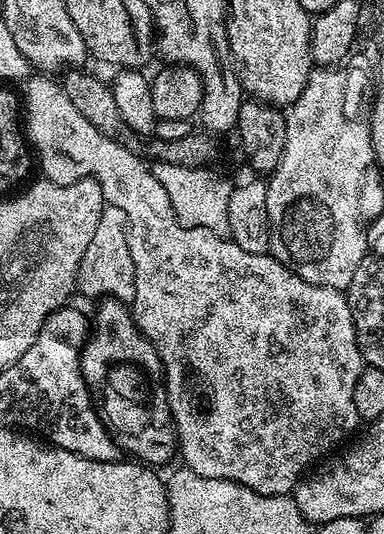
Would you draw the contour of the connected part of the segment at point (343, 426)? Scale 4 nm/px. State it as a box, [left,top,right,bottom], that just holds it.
[22,74,366,496]

